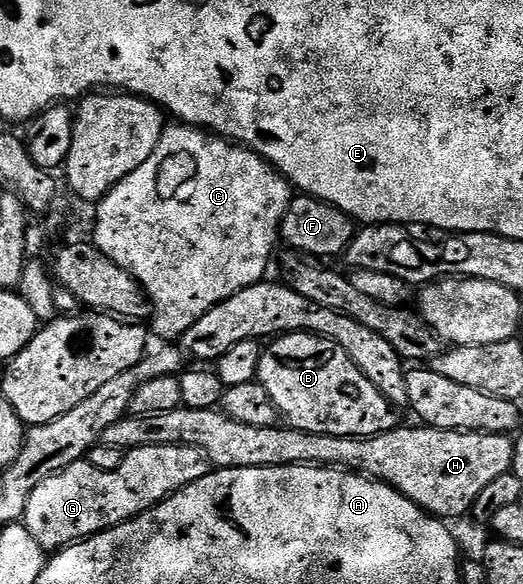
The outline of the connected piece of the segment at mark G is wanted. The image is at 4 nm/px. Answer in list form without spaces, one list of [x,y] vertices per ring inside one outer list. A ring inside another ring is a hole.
[[[146,445],[141,449],[131,450],[125,456],[122,467],[117,469],[99,469],[87,459],[75,461],[70,467],[60,473],[52,473],[40,481],[38,487],[34,487],[26,503],[22,524],[29,529],[30,535],[38,541],[42,549],[59,551],[75,542],[95,537],[105,529],[113,529],[148,509],[156,508],[178,490],[205,477],[209,471],[204,452],[194,445]]]

